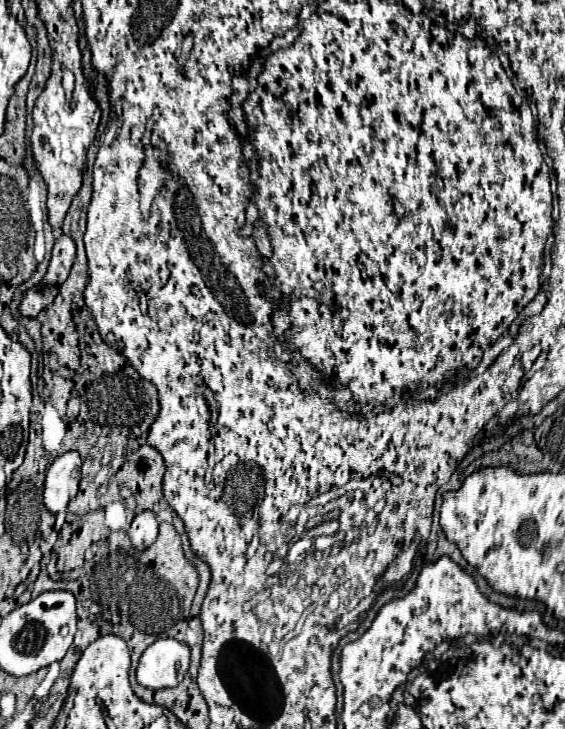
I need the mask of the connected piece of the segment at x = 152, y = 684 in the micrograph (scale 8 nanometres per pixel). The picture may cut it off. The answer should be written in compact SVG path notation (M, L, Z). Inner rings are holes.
M157 639L153 645L149 645L137 667L137 683L149 689L163 689L163 687L177 687L179 681L185 677L189 669L189 647L177 639Z

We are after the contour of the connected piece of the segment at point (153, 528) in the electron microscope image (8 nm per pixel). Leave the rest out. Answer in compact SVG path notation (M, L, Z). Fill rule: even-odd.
M153 511L137 513L131 527L129 527L129 537L139 551L147 549L157 539L157 517L155 517L155 513Z

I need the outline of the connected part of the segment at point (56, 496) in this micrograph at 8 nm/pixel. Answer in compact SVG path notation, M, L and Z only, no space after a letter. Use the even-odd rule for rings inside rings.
M67 451L57 455L51 463L45 479L43 501L51 513L65 511L69 501L77 495L81 481L81 455L77 451Z

